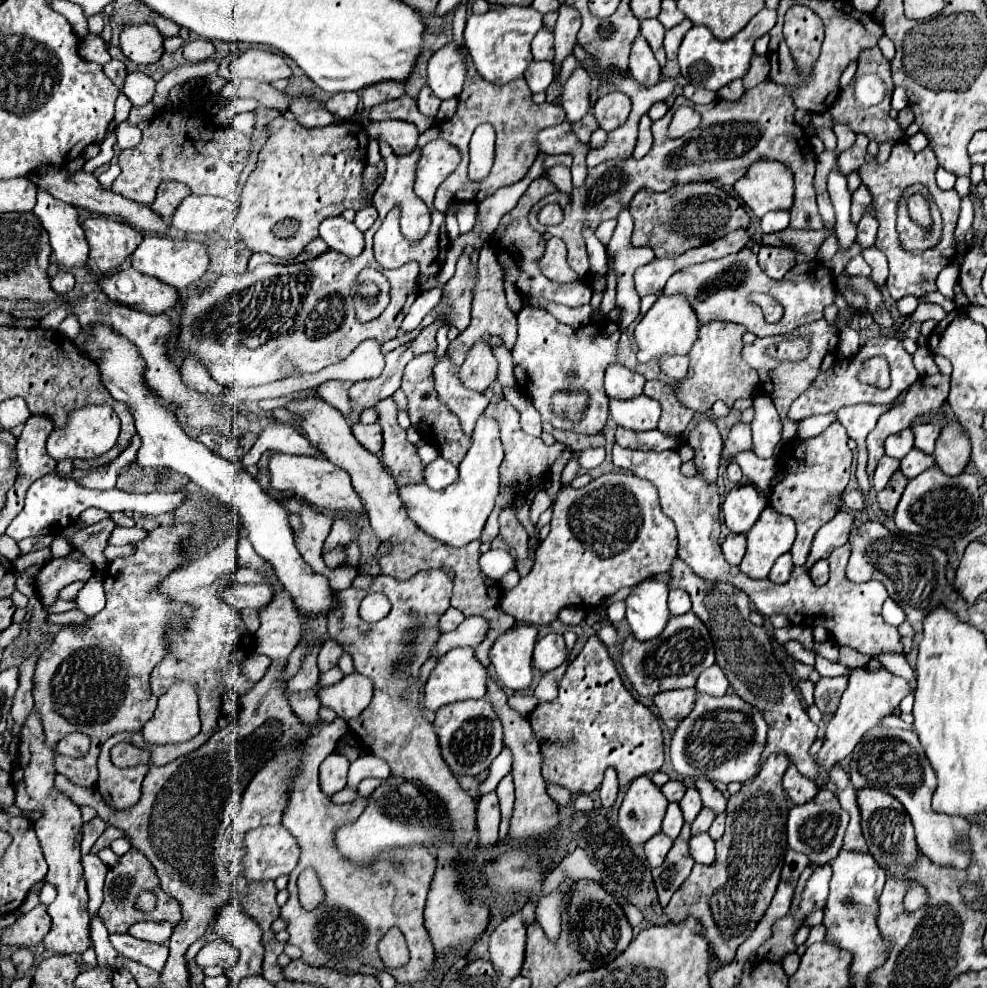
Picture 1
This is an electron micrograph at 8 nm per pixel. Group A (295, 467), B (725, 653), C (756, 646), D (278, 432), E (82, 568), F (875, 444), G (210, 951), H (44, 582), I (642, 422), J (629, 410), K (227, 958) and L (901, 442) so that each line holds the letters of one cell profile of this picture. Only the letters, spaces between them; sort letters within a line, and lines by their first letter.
A
B C
D
E H
F
G K
I J
L

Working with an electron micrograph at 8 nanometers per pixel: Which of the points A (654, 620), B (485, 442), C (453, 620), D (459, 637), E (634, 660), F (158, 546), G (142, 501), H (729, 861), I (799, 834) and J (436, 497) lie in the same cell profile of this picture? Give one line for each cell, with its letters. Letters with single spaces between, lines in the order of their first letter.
A
B J
C
D
E
F
G
H
I

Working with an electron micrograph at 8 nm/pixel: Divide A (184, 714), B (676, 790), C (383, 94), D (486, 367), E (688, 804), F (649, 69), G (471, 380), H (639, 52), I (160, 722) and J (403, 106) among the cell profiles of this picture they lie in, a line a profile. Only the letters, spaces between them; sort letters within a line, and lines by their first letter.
A I
B
C
D G
E
F H
J

